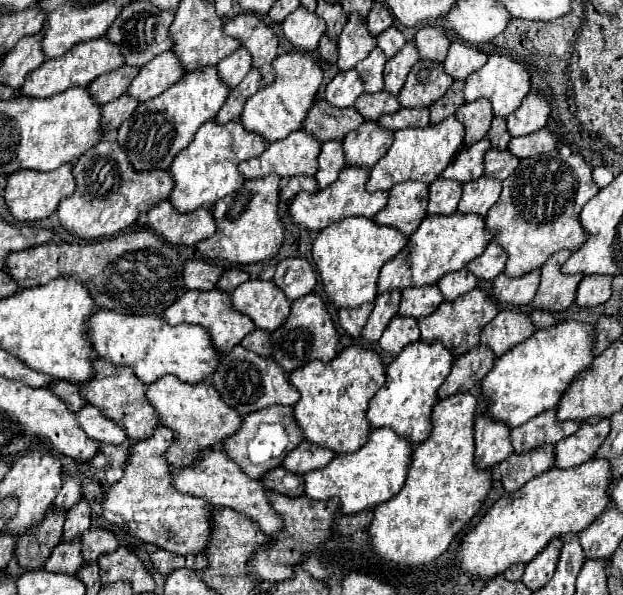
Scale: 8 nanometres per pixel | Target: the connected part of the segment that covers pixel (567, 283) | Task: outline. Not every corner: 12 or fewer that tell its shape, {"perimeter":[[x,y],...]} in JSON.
{"perimeter":[[561,249],[541,267],[533,307],[565,311],[583,275],[565,275],[571,257]]}

